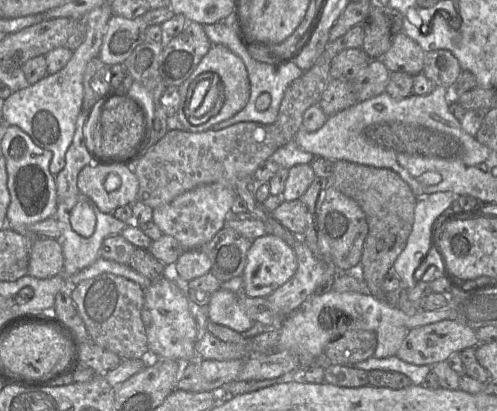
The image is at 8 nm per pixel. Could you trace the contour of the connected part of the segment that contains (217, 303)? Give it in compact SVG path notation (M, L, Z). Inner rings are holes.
M221 288L216 290L207 305L208 320L241 334L251 328L254 321L241 308L240 294Z

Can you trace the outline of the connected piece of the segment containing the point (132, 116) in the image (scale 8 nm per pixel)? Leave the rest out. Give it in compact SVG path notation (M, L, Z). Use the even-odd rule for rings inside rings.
M112 98L102 113L98 155L104 159L129 157L136 149L142 130L142 117L133 100Z

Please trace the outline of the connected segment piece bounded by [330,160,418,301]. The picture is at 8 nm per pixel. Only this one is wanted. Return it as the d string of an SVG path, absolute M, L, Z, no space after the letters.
M345 160L335 161L330 185L355 200L363 210L368 224L358 274L365 281L369 293L384 301L383 280L407 244L414 223L418 197L395 171Z

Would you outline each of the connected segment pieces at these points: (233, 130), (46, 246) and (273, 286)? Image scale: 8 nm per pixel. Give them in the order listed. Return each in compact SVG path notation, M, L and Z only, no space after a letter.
M325 50L315 64L292 81L286 88L277 119L272 124L257 122L239 122L219 131L190 132L186 130L168 130L141 158L133 165L133 172L139 182L138 199L151 208L171 202L178 195L201 185L219 183L232 187L238 180L253 177L255 170L280 147L294 140L302 128L303 114L310 106L319 104L320 99L330 80L330 68L333 57Z
M35 237L29 248L28 275L48 279L63 271L64 257L57 239Z
M265 234L255 238L246 255L242 273L242 293L266 298L296 272L294 249L282 238Z

